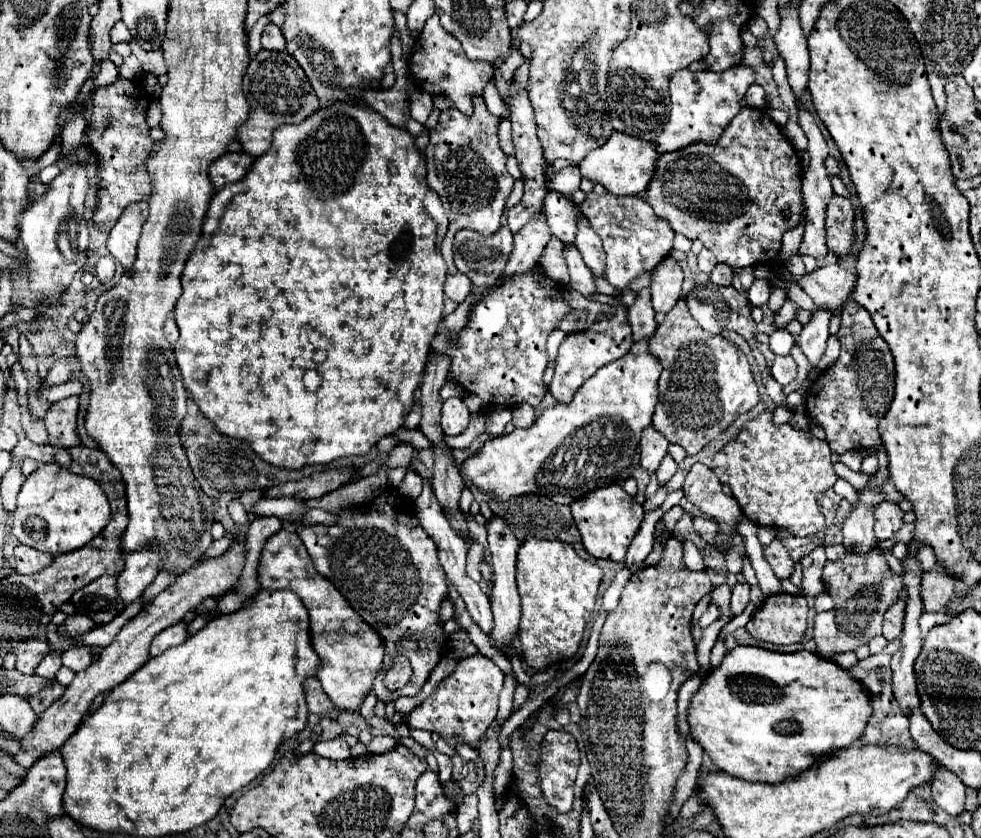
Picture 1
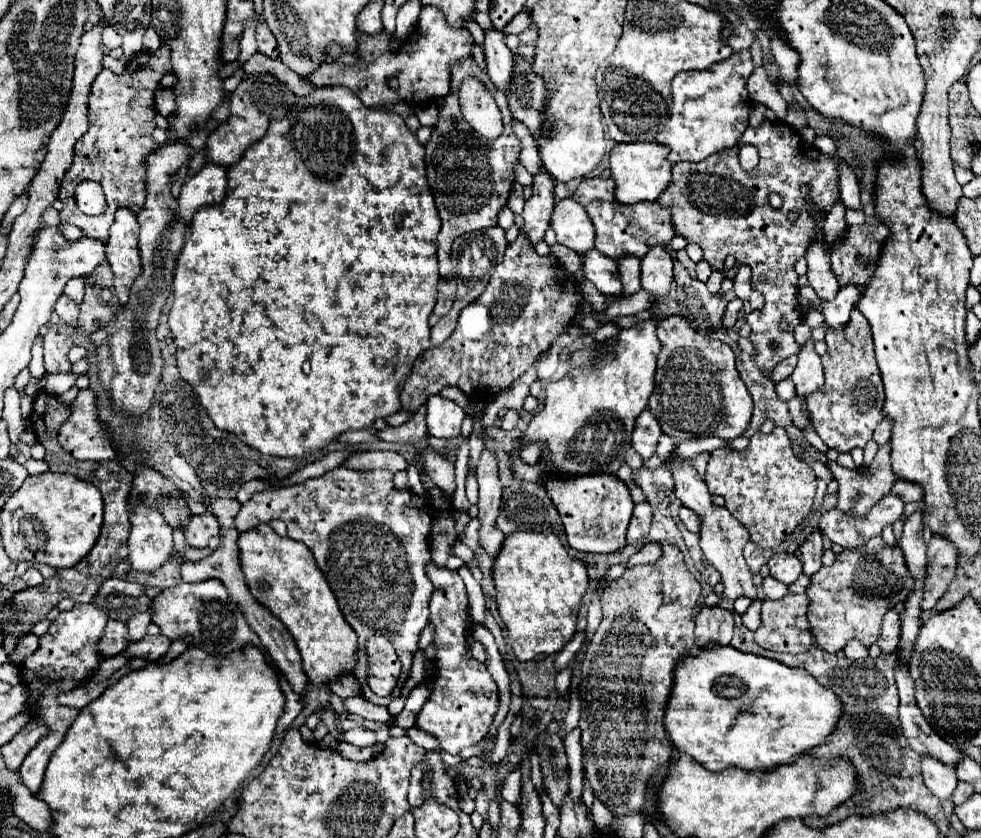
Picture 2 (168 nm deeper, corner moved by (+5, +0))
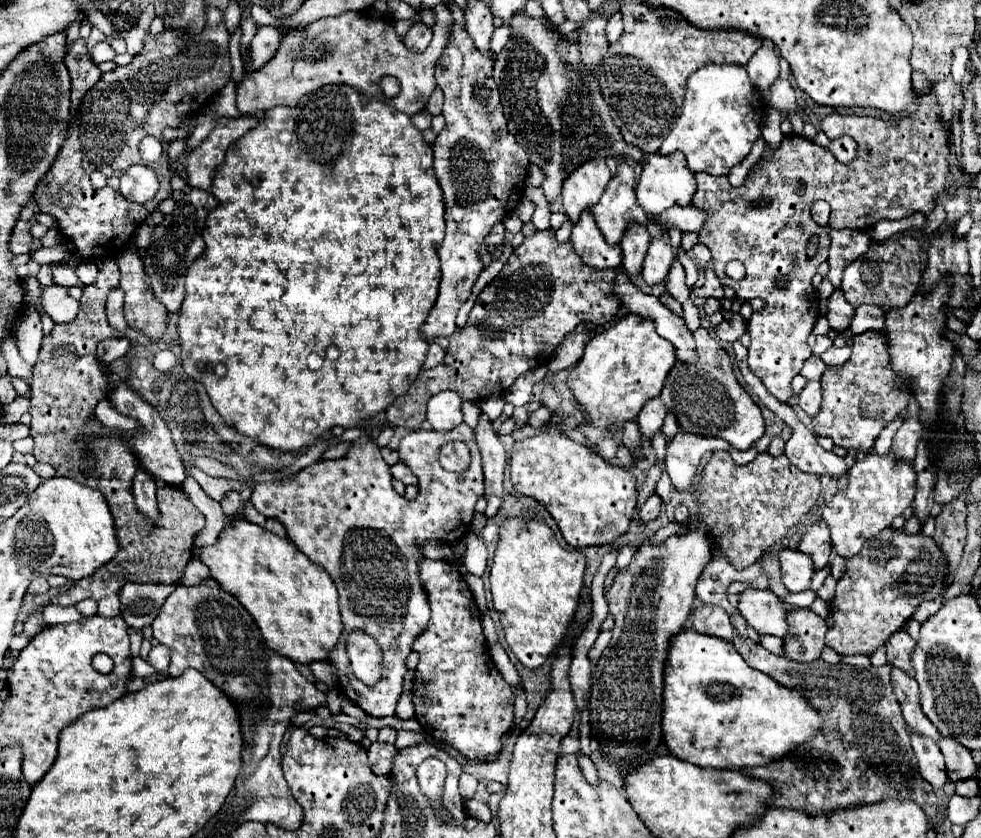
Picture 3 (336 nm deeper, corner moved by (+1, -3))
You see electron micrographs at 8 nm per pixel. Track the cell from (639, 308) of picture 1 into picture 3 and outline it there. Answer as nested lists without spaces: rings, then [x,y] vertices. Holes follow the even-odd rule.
[[[629,225],[629,231],[623,237],[623,243],[619,245],[623,249],[623,269],[627,271],[627,275],[637,277],[641,273],[641,265],[643,265],[643,257],[647,255],[647,247],[649,247],[649,233],[645,227],[641,225]]]

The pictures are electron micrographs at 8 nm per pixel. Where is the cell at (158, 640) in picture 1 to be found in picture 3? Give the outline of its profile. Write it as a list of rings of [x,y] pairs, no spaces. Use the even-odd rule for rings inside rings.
[[[155,645],[153,649],[151,649],[151,653],[149,653],[149,657],[147,657],[147,661],[157,669],[157,671],[161,671],[161,673],[165,673],[167,671],[167,667],[169,667],[169,649],[165,647],[165,645]]]

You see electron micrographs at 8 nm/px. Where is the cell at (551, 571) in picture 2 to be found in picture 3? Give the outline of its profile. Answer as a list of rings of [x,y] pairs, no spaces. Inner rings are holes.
[[[507,519],[491,565],[491,595],[513,655],[525,667],[541,667],[569,633],[583,587],[585,555],[565,551],[543,521]]]

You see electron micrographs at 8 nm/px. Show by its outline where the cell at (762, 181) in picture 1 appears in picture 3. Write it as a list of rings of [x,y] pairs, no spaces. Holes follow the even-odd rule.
[[[915,71],[915,91],[919,93],[919,105],[911,113],[911,117],[903,117],[899,125],[885,123],[883,119],[875,117],[857,117],[857,115],[828,115],[821,122],[823,131],[830,140],[835,140],[843,135],[849,135],[857,141],[857,157],[843,165],[835,159],[835,155],[825,149],[815,145],[813,141],[801,137],[801,135],[785,135],[785,139],[779,143],[779,147],[771,149],[767,147],[759,161],[751,167],[745,183],[741,187],[733,187],[727,177],[715,177],[709,173],[695,173],[697,181],[697,191],[691,201],[691,205],[699,207],[707,215],[705,227],[697,233],[699,243],[707,245],[711,255],[713,255],[713,267],[715,275],[719,281],[727,287],[733,287],[739,299],[753,299],[761,297],[765,301],[765,309],[761,313],[753,313],[747,325],[747,333],[751,335],[751,345],[747,347],[749,351],[749,369],[755,373],[767,391],[775,395],[779,401],[787,401],[793,391],[791,391],[791,379],[799,373],[803,363],[811,357],[811,347],[807,345],[807,337],[813,331],[813,325],[819,319],[819,297],[815,297],[815,289],[811,285],[811,277],[815,275],[815,269],[819,263],[827,261],[827,251],[829,251],[829,229],[841,229],[841,227],[851,227],[851,229],[867,229],[881,221],[881,219],[903,219],[909,217],[915,211],[921,211],[925,215],[931,213],[935,207],[933,199],[945,189],[947,183],[947,133],[941,127],[937,119],[937,101],[931,85],[927,85],[927,79],[923,73]],[[799,181],[805,183],[805,193],[799,195]],[[823,199],[831,205],[831,217],[829,217],[829,227],[821,227],[813,221],[809,207],[813,201]],[[811,233],[817,233],[821,237],[819,241],[819,251],[815,257],[809,257],[805,253],[805,241]],[[737,259],[745,265],[747,275],[735,283],[727,277],[725,265]],[[791,261],[799,261],[799,269],[791,267]],[[781,275],[787,275],[787,285],[779,287],[777,281]]]

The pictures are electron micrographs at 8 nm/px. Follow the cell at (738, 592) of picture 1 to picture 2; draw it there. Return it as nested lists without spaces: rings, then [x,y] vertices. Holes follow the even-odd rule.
[[[701,606],[695,616],[695,644],[699,648],[729,644],[733,638],[731,612],[717,606]]]

